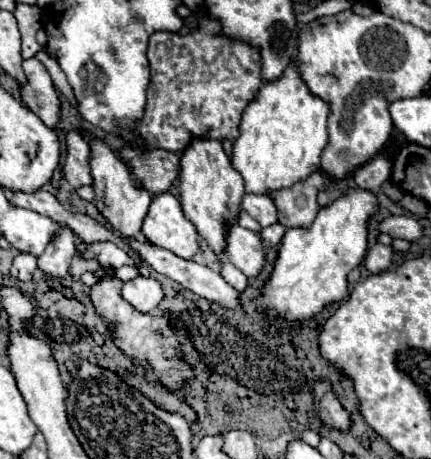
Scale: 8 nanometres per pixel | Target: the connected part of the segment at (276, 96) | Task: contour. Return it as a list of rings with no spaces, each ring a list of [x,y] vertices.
[[[296,59],[288,63],[280,79],[264,81],[242,113],[240,137],[234,143],[232,155],[234,169],[244,177],[246,193],[266,193],[270,189],[292,187],[296,181],[306,179],[318,169],[320,153],[328,143],[328,115],[328,103],[308,91]]]

